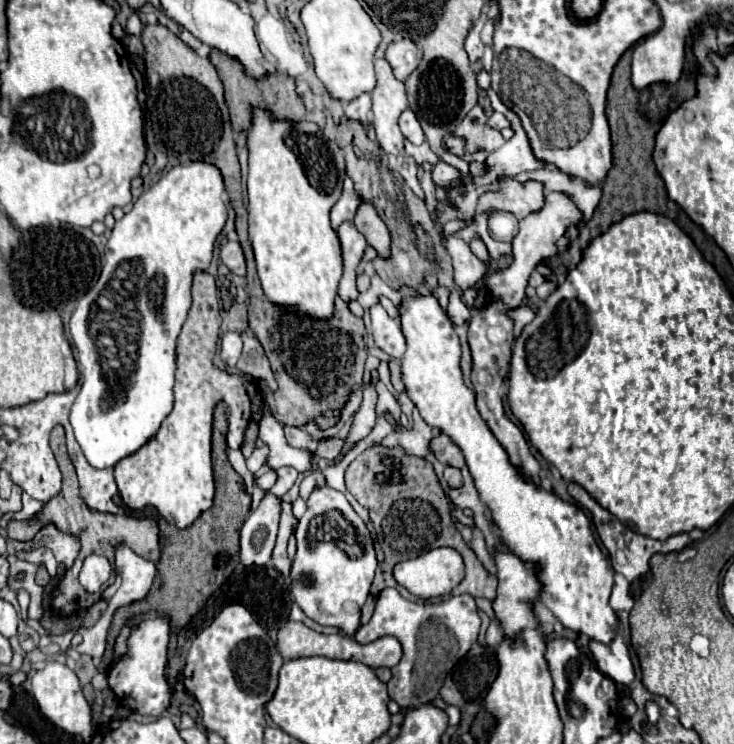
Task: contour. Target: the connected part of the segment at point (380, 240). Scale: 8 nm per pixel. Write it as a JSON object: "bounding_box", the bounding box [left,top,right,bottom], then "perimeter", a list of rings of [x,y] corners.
{"bounding_box":[354,200,390,258],"perimeter":[[[360,200],[360,206],[356,208],[356,216],[354,216],[354,226],[364,234],[368,244],[372,248],[376,248],[376,252],[380,256],[384,256],[384,258],[388,256],[390,234],[388,234],[384,220],[380,220],[376,208],[372,208],[372,202]]]}

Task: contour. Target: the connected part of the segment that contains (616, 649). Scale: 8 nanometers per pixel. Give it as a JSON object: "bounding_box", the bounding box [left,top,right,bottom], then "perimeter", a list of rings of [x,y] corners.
{"bounding_box":[590,636,634,686],"perimeter":[[[616,636],[612,644],[600,644],[600,642],[592,640],[590,652],[592,652],[600,672],[610,676],[616,684],[630,686],[634,682],[632,658],[620,636]]]}

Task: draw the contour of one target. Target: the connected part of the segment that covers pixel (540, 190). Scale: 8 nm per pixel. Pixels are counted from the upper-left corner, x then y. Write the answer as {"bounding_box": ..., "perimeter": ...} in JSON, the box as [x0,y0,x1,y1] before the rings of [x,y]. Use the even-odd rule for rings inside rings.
{"bounding_box":[478,180,544,218],"perimeter":[[[506,180],[502,192],[488,192],[478,200],[478,212],[484,210],[506,210],[516,218],[524,218],[544,206],[544,186],[540,182],[512,182]]]}

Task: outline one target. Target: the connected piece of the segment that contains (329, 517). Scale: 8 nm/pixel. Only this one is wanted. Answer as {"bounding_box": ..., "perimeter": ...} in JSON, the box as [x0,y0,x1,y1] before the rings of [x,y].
{"bounding_box":[290,488,378,634],"perimeter":[[[316,488],[310,494],[308,510],[296,526],[298,552],[292,562],[290,594],[302,612],[322,626],[336,626],[354,634],[360,626],[360,608],[368,598],[374,570],[378,566],[372,536],[342,492]]]}

